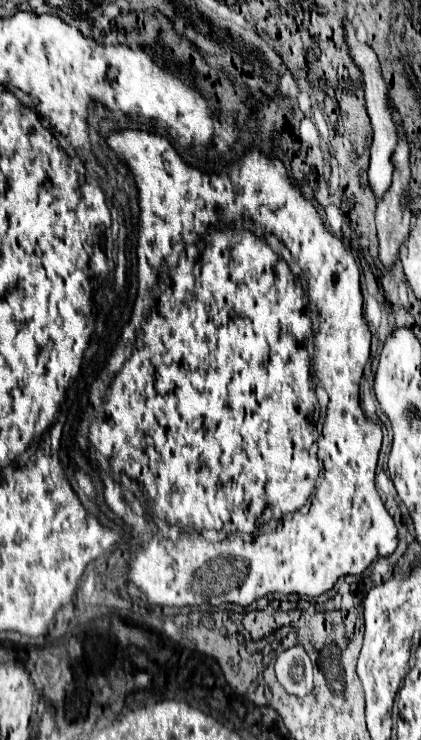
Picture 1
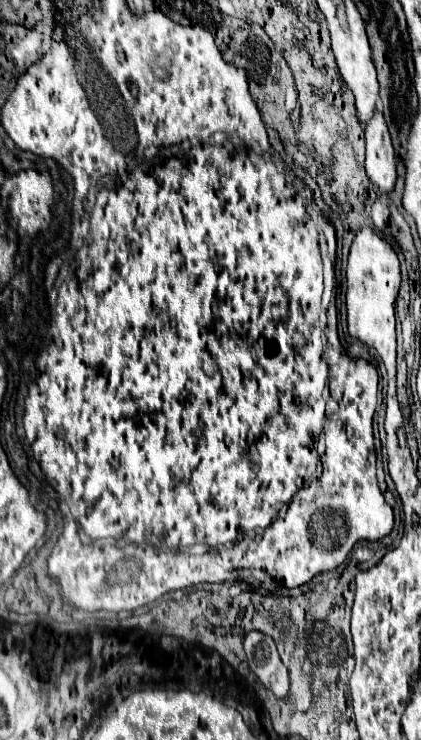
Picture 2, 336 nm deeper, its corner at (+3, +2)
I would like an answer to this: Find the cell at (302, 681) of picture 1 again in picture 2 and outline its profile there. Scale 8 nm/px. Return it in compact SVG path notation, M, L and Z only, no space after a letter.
M251 630L243 638L243 648L249 668L259 682L269 688L277 698L285 698L289 692L289 672L281 662L271 636Z

